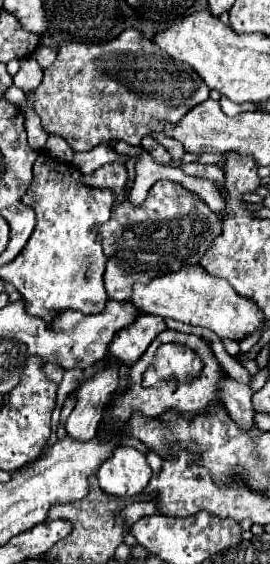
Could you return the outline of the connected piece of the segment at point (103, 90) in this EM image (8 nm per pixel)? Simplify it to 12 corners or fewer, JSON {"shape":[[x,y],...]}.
{"shape":[[130,28],[66,42],[34,90],[76,152],[140,146],[210,88]]}

